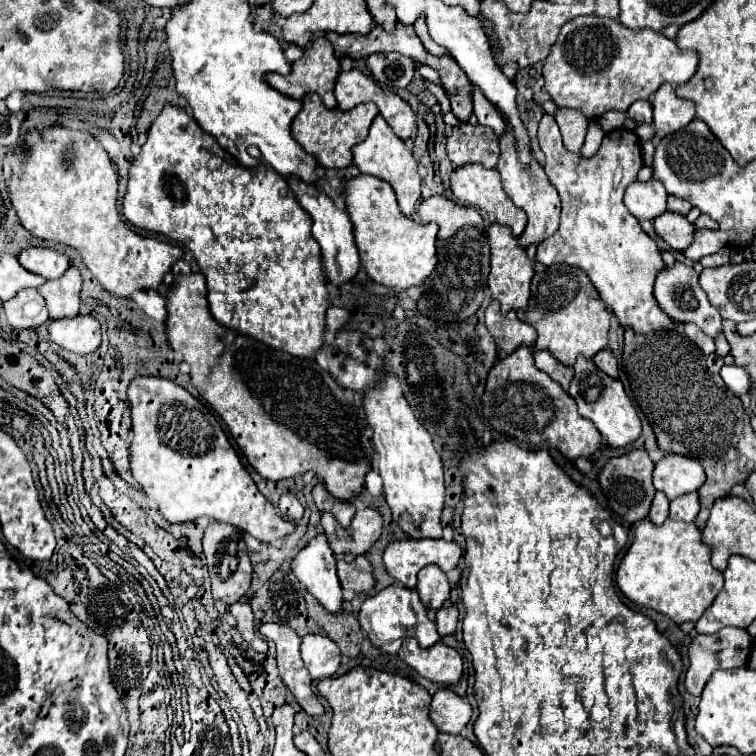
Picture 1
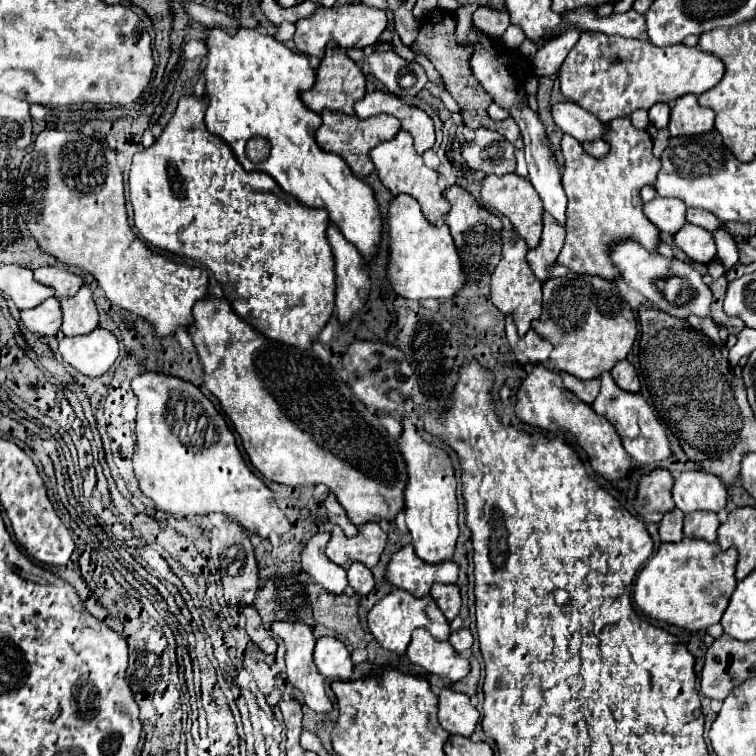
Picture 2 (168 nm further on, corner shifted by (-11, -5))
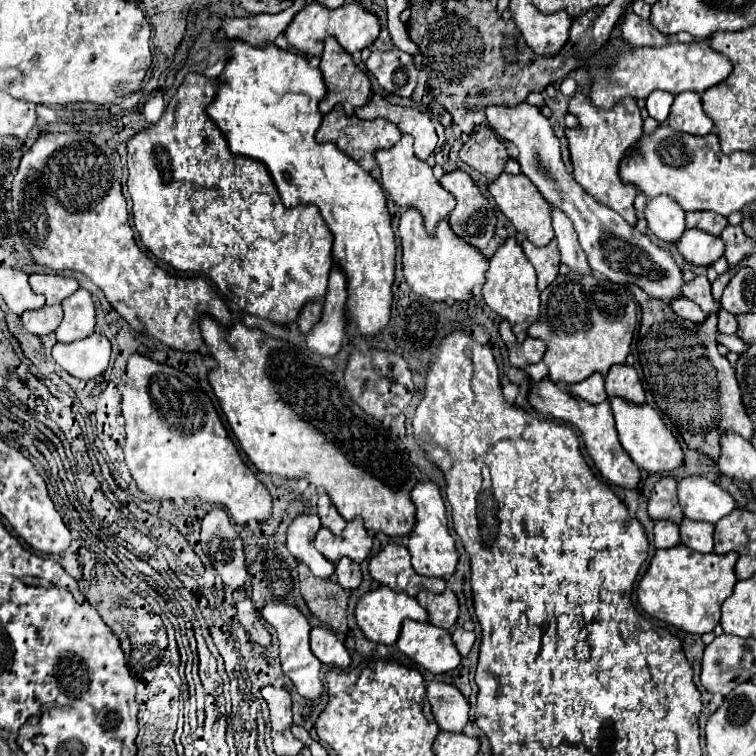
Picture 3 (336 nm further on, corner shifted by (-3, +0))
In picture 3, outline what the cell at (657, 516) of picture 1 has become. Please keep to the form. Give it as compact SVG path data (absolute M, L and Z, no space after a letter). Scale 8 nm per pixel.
M657 521L655 525L655 547L669 549L679 545L679 527L671 521Z

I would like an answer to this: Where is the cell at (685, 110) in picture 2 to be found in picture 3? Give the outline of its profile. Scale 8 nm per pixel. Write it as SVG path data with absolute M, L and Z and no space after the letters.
M687 91L687 93L675 97L667 125L673 127L675 131L701 135L701 137L709 135L713 131L713 121L703 111L701 97L695 95L693 91Z

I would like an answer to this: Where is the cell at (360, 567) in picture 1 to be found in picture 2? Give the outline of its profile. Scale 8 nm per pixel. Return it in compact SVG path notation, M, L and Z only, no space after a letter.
M355 562L347 568L347 580L349 580L349 586L357 594L369 594L375 588L373 572L365 564L359 564L359 562Z

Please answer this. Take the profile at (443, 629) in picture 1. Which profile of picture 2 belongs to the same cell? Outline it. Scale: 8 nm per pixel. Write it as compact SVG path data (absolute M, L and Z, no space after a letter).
M459 628L459 630L453 630L451 636L449 636L449 644L457 650L457 652L469 652L471 644L473 644L473 636L469 632L469 628Z

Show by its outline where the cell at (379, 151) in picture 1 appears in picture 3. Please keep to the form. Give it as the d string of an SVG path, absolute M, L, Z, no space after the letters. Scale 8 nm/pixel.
M403 135L401 141L395 147L387 149L387 151L377 151L375 159L381 167L381 185L391 195L395 205L405 207L405 209L409 209L409 207L417 209L423 215L423 225L425 225L427 233L435 235L437 223L449 217L449 213L455 209L457 201L449 191L445 191L439 185L439 181L435 179L435 175L431 171L431 167L415 157L411 135Z

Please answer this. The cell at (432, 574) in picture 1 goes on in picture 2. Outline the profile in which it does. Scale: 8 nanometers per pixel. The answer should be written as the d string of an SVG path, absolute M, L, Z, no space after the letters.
M435 582L431 586L429 594L435 598L439 610L445 614L447 620L453 620L459 614L461 596L459 596L459 586L457 584L439 584L439 582Z

